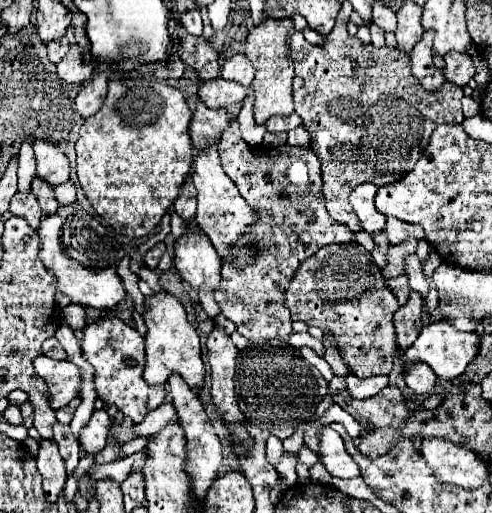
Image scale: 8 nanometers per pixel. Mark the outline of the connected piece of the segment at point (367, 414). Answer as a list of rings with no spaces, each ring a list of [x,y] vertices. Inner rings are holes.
[[[394,385],[384,387],[380,393],[368,399],[354,399],[346,389],[332,393],[332,401],[348,411],[360,425],[380,427],[402,427],[410,409],[402,399],[402,391]]]

